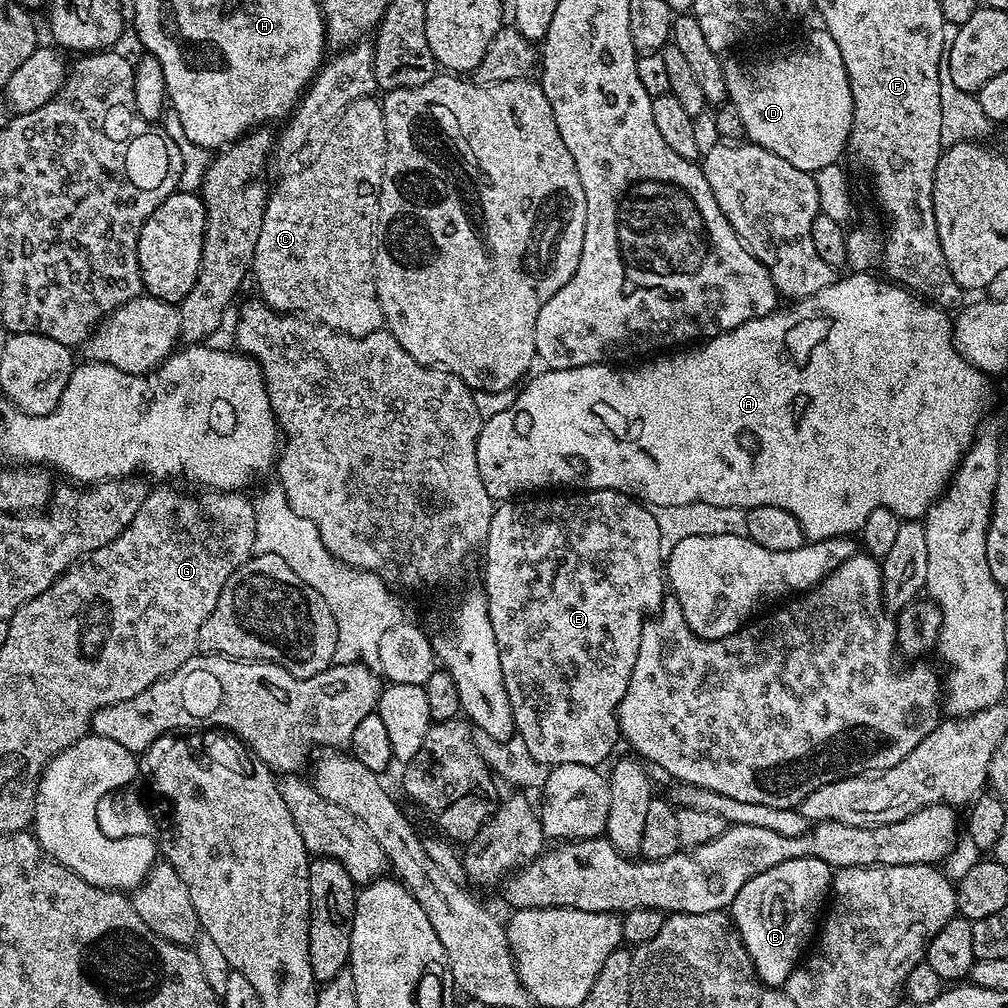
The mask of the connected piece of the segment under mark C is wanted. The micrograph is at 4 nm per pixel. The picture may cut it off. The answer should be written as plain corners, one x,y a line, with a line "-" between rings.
367,96
346,106
328,134
320,153
305,168
271,189
250,272
254,280
256,276
259,299
276,311
307,316
347,336
365,336
382,328
376,293
376,242
388,139
381,101

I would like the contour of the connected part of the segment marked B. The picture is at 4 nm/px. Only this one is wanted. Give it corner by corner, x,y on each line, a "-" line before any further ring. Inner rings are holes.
804,856
758,873
738,890
730,905
730,920
756,969
757,977
765,985
783,985
801,959
800,943
804,940
804,927
820,900
820,891
823,888
825,891
829,876
828,865
823,864
817,856

